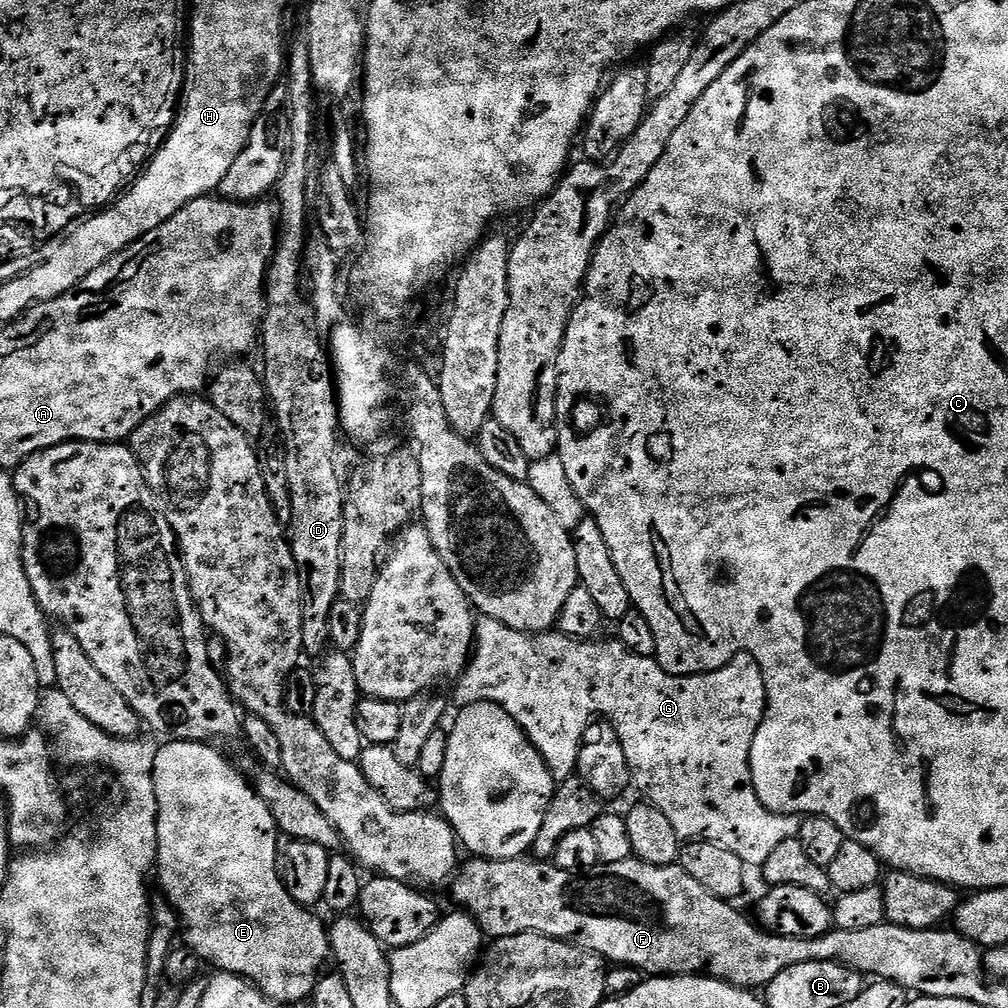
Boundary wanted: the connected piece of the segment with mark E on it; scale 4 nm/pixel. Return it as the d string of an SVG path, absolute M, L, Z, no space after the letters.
M169 739L169 744L161 743L154 759L153 780L154 791L157 795L158 806L158 850L156 851L156 864L160 868L160 884L164 887L163 895L172 905L175 915L180 915L179 923L182 925L182 940L187 947L192 949L197 958L205 965L213 964L213 969L221 972L229 972L235 976L243 976L256 986L261 994L268 997L278 1006L284 1004L296 1004L299 1000L307 1001L312 991L316 989L316 981L322 975L323 966L330 960L328 947L328 928L318 917L315 911L301 906L290 898L282 879L281 869L278 867L278 844L276 848L276 836L278 829L272 816L272 812L266 806L266 802L256 792L255 787L219 752L219 747L208 742L198 740Z

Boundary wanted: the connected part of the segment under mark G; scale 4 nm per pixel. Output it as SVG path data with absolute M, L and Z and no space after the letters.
M480 616L476 622L476 643L472 650L472 656L468 660L466 670L454 684L454 688L456 688L455 707L461 709L478 702L490 702L496 704L502 710L506 710L506 714L510 714L510 718L514 718L514 722L518 722L520 729L528 735L530 743L542 754L546 766L552 771L553 781L556 782L573 779L578 754L580 748L584 745L584 735L588 725L597 718L603 718L605 721L611 722L626 750L626 762L632 771L634 788L637 788L644 795L641 797L647 803L653 804L655 808L662 810L662 814L666 814L666 819L674 825L674 834L678 834L681 842L705 840L730 850L730 854L738 854L738 858L742 858L745 866L752 866L752 864L763 866L766 858L770 858L770 854L774 854L774 850L778 850L778 846L782 846L782 842L797 839L800 834L801 817L778 816L771 812L769 808L762 806L762 802L752 785L751 747L754 746L754 734L758 734L758 726L762 726L764 711L768 708L764 675L754 657L749 652L740 652L726 666L722 666L713 672L703 672L697 676L675 676L666 670L662 670L662 666L655 658L639 656L630 650L626 650L620 645L619 639L602 639L576 639L572 636L565 636L557 630L539 634L519 632L494 618Z

